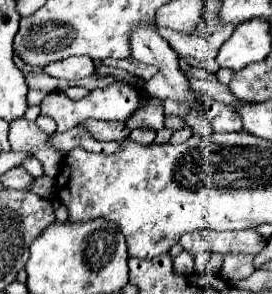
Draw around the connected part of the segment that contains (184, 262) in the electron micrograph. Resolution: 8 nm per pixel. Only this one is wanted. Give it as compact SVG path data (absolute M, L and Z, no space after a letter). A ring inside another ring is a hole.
M181 252L179 256L173 258L173 270L177 274L191 274L195 270L193 266L193 256L189 252Z

